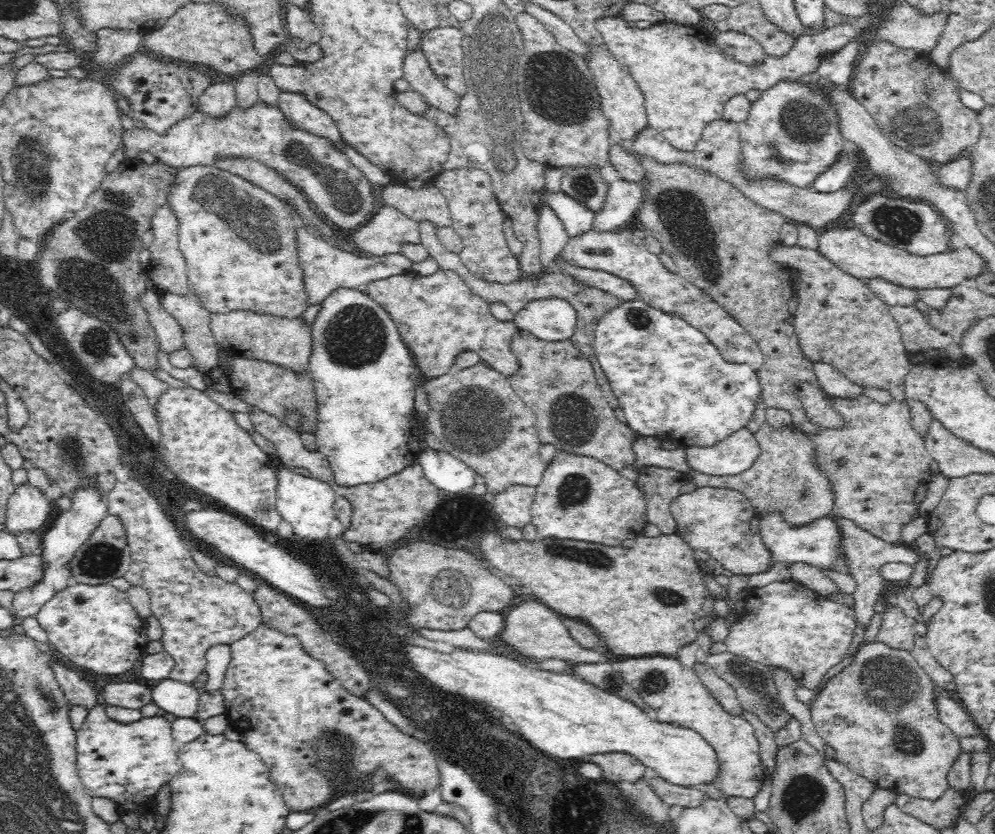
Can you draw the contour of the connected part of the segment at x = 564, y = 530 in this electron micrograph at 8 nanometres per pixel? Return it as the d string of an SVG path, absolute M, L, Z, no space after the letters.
M558 450L535 490L531 522L542 540L568 538L606 546L624 546L624 541L642 533L648 522L646 497L638 481L630 480L615 468L588 456Z

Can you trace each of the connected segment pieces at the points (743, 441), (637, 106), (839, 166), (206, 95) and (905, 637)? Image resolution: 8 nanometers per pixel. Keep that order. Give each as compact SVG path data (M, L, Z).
M739 428L738 431L733 431L730 435L722 438L722 440L717 440L714 444L711 444L710 447L692 445L680 447L684 447L691 468L697 470L699 473L712 476L742 474L758 460L758 456L761 454L761 448L755 435L746 428Z
M591 45L591 50L593 50L593 55L587 63L593 74L597 93L601 98L603 116L614 137L621 138L627 144L633 143L648 126L644 93L632 75L612 56L606 46Z
M850 154L839 155L838 162L826 170L826 174L815 179L811 188L822 194L843 190L851 183L851 177L854 175L857 165L856 157L852 157Z
M230 83L210 85L196 100L195 110L220 118L229 114L237 106L235 86Z
M892 605L883 613L878 640L892 648L911 651L917 637L914 624L915 620L908 617L901 607Z

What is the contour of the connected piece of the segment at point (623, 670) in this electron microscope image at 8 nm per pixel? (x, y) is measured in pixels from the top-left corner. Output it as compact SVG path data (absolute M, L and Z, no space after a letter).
M647 656L647 657L624 657L620 662L614 662L613 667L626 683L632 685L636 691L640 692L643 701L649 707L656 710L656 720L670 725L684 726L692 731L698 732L706 739L719 756L719 762L723 769L722 774L718 774L718 787L724 796L741 796L747 799L754 799L763 790L764 782L767 780L764 771L766 767L760 757L760 742L755 736L755 728L751 722L744 719L742 715L730 714L724 707L712 697L710 691L698 679L698 675L692 668L683 666L675 656Z

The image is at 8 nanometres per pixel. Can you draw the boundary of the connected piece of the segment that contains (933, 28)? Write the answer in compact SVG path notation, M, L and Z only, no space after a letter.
M904 2L890 11L888 19L881 21L876 32L882 41L914 50L928 59L931 50L937 47L948 17L946 7L941 13L928 16L918 13L912 5Z

